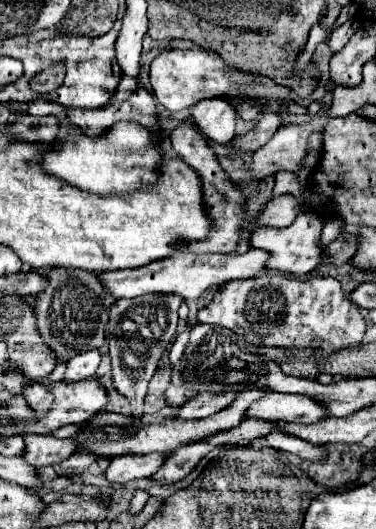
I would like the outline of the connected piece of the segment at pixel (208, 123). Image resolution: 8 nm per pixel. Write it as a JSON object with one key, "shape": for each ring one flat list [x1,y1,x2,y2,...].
{"shape":[[208,98,208,104,194,104,190,118,212,142,226,144,234,138,236,110,230,98]]}

